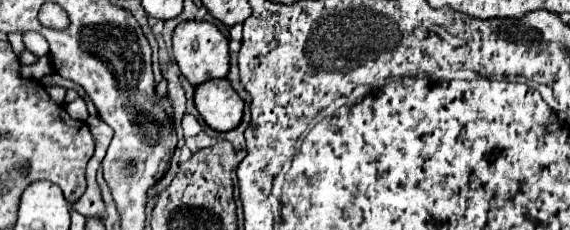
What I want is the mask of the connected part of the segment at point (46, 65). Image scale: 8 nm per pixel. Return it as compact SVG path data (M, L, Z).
M46 54L46 56L42 56L34 66L22 66L20 68L20 74L26 78L42 78L44 74L50 74L54 68L52 68L52 56L50 54Z

